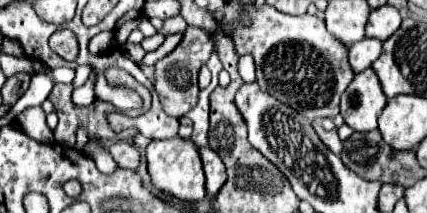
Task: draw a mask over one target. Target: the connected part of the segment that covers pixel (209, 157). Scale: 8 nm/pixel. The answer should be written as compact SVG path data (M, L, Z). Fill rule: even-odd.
M200 148L200 156L202 156L202 164L204 164L204 172L206 172L206 190L208 196L216 196L218 190L224 186L226 182L226 168L224 162L220 160L220 156L210 150L210 148Z

